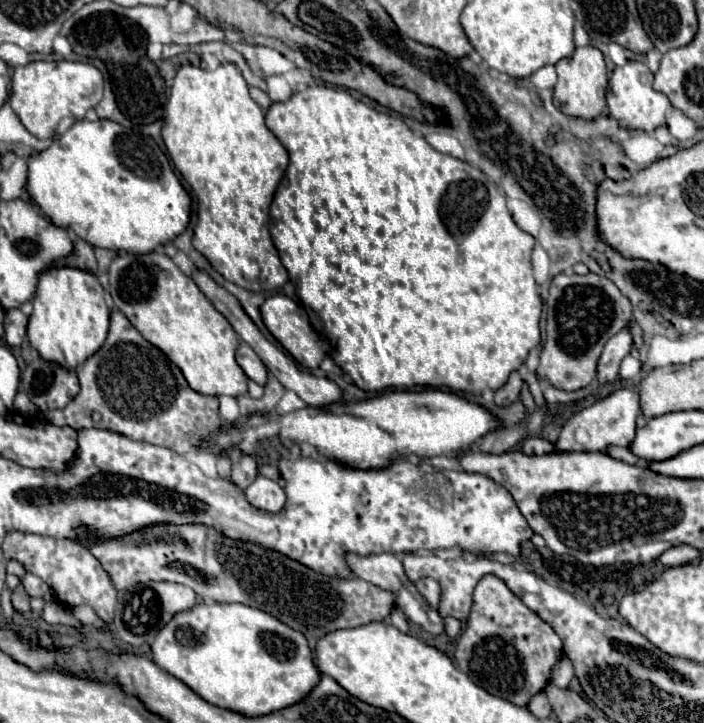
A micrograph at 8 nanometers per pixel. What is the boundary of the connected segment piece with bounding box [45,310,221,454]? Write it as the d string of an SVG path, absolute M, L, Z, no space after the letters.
M119 310L111 312L111 328L105 344L93 354L87 362L77 368L77 378L81 384L81 392L73 402L69 402L63 410L47 412L45 418L55 426L71 426L75 430L81 428L101 428L117 432L129 440L139 440L155 446L165 446L175 452L189 452L197 446L197 442L207 440L221 426L219 418L219 400L215 396L203 396L189 388L181 370L153 344L149 344L135 326L127 320L127 316Z

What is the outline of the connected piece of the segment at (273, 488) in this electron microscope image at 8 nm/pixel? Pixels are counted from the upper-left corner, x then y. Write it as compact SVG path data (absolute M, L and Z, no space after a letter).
M265 476L255 478L255 482L245 490L245 498L255 508L261 508L267 512L279 512L285 504L283 488Z

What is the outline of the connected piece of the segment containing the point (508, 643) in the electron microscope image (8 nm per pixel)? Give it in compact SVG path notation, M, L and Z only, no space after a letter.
M487 574L473 592L473 606L455 648L457 666L483 690L517 706L527 706L551 680L555 664L563 656L563 642L555 630L531 612L507 584Z

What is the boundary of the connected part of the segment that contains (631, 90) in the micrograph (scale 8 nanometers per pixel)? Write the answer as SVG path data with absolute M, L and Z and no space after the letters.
M627 62L613 70L609 78L611 94L607 94L607 114L617 120L617 124L625 130L645 130L653 132L655 128L665 124L667 112L671 108L669 98L657 90L653 90L653 74L643 62Z

